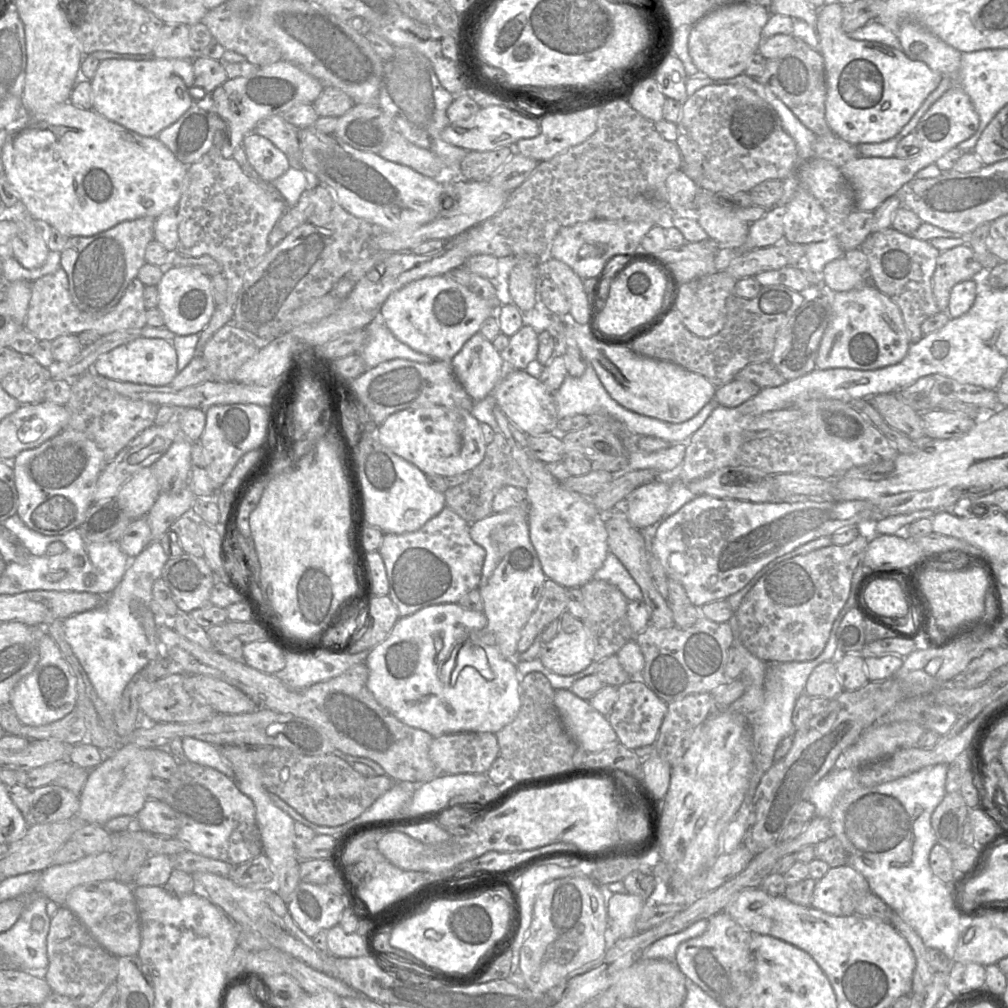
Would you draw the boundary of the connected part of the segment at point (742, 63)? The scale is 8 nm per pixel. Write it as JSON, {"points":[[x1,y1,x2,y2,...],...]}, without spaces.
{"points":[[735,3,717,8,691,29,688,51,699,72,713,80,734,78,743,74,762,41,761,32,771,15,768,8,753,3]]}

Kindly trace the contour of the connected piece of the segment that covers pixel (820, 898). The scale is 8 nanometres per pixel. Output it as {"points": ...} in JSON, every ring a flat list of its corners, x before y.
{"points":[[849,865,831,867,814,887,811,906,834,916,850,916,855,913,859,900,871,892,867,879]]}

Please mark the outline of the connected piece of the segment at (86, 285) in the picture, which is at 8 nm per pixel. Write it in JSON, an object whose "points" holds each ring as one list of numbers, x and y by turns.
{"points":[[146,216,124,221,90,237,70,237,61,253,61,267,66,272,69,293,76,307,92,317,109,313,122,298,128,284,146,263,147,245,154,240,156,218]]}

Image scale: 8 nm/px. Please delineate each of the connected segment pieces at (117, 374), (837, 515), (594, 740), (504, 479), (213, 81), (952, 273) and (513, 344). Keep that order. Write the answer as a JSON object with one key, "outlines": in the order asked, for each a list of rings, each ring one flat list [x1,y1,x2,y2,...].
{"outlines":[[[138,337,99,356,92,371,118,381,165,386,178,372,177,353,173,344,165,339]],[[698,495,676,513,652,527,651,553,657,557,668,578,684,587,691,604,700,608,737,593,766,564,783,554,819,537,831,537,845,527,856,526,862,521,880,521,884,518,884,512,867,500,753,503]],[[555,690,554,704,567,734,586,753,599,752,605,747,618,742,617,735,610,725,607,716,600,714,588,701,583,700,570,690]],[[496,432,491,443,486,445,486,453,482,462,471,472,469,479,458,486,448,488,444,492,446,506,463,520,473,524,493,513,492,502,496,493,504,486,526,489,528,478,513,458,510,446,502,432]],[[196,56,192,63,194,83,190,88,190,95,194,100,202,99,228,79,223,60]],[[969,244,941,252,932,277,932,292,939,311,946,311,952,288,963,281,982,279,985,269]],[[522,325,509,338,508,346,500,351,502,359,515,369,524,370,537,357,538,335,531,326]]]}

